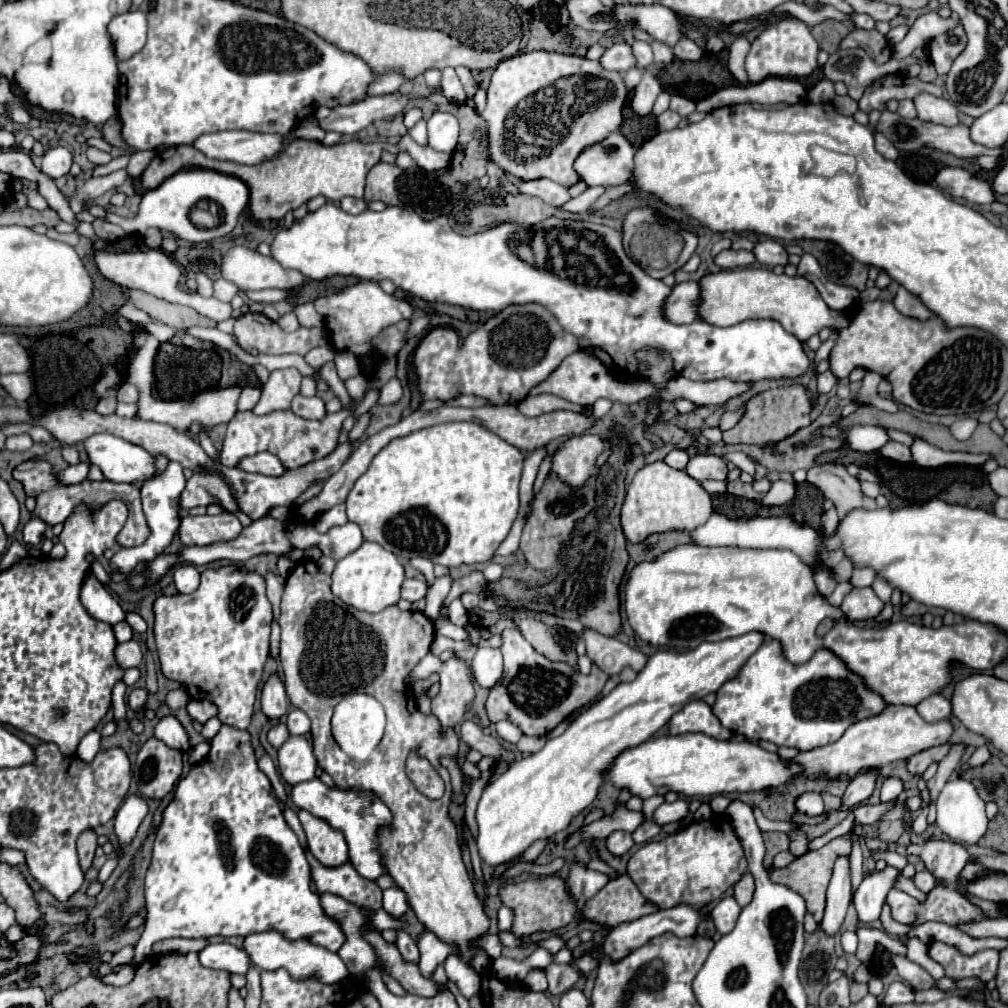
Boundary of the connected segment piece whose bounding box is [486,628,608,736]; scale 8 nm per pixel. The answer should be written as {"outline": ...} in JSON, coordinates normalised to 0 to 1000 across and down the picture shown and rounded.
{"outline":[[[514,623],[500,625],[500,639],[496,641],[500,651],[500,671],[486,685],[482,706],[488,718],[504,714],[512,718],[522,730],[544,730],[556,716],[560,716],[571,702],[583,698],[595,688],[603,671],[589,661],[585,671],[579,671],[560,657],[546,657],[534,649]]]}

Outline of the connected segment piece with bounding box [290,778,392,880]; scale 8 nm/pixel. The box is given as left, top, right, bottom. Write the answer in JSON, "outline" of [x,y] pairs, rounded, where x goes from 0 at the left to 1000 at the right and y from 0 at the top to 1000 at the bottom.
{"outline":[[[315,772],[300,776],[290,780],[290,796],[313,812],[323,813],[329,821],[337,823],[345,837],[347,857],[353,861],[353,865],[363,873],[377,871],[383,861],[379,857],[379,847],[375,841],[375,829],[379,821],[385,821],[389,817],[389,806],[387,802],[367,784],[341,784],[335,780],[323,780]]]}

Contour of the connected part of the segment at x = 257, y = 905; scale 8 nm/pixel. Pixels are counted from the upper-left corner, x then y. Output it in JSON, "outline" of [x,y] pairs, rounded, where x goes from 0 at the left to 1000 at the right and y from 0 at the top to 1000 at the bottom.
{"outline":[[[220,720],[208,734],[206,750],[188,760],[188,768],[181,770],[173,782],[173,790],[161,806],[161,815],[155,827],[151,855],[145,865],[145,917],[139,933],[133,937],[133,950],[129,956],[117,956],[111,964],[123,958],[141,956],[151,946],[151,938],[165,931],[210,931],[210,929],[246,929],[254,925],[274,923],[286,933],[306,931],[308,935],[333,944],[341,927],[329,915],[319,899],[317,889],[308,883],[308,857],[302,849],[296,829],[284,817],[280,802],[266,770],[256,762],[250,742],[250,728]]]}

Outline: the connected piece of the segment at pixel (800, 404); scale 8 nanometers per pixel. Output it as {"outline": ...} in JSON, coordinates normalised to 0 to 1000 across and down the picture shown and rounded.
{"outline":[[[784,383],[784,385],[776,385],[776,387],[760,387],[760,389],[746,393],[740,399],[734,419],[728,425],[718,429],[718,438],[720,440],[770,438],[800,421],[804,421],[804,395],[796,383]]]}

